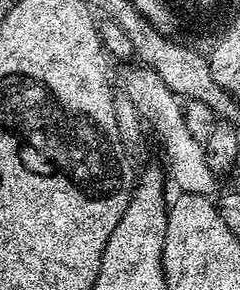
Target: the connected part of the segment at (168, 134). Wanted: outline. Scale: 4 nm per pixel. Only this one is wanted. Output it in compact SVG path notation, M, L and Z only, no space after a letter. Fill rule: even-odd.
M134 62L131 68L122 68L116 72L116 84L121 95L130 99L132 106L136 106L138 113L149 124L149 127L150 124L154 127L158 134L166 150L167 165L165 164L165 167L168 169L169 179L170 176L174 179L175 189L178 192L213 197L214 187L217 186L220 176L212 170L212 166L208 166L205 147L195 142L192 133L188 131L186 110L180 97L164 84L160 74L156 74L138 62ZM168 167L170 167L170 172Z

